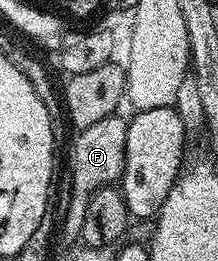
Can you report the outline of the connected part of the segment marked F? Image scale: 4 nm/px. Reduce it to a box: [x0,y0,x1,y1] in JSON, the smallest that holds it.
[65,114,126,238]

